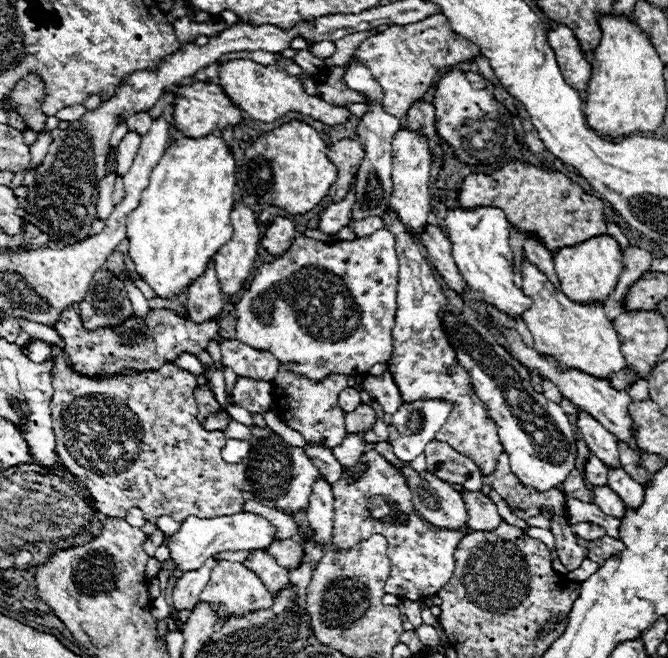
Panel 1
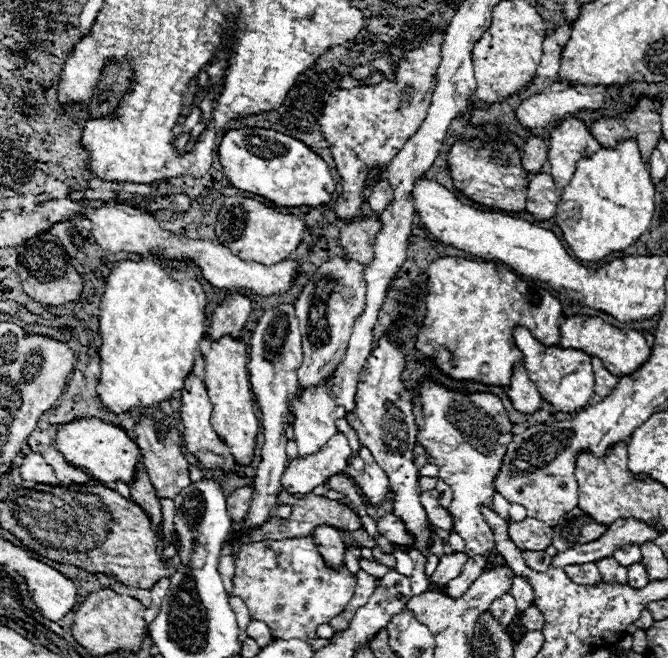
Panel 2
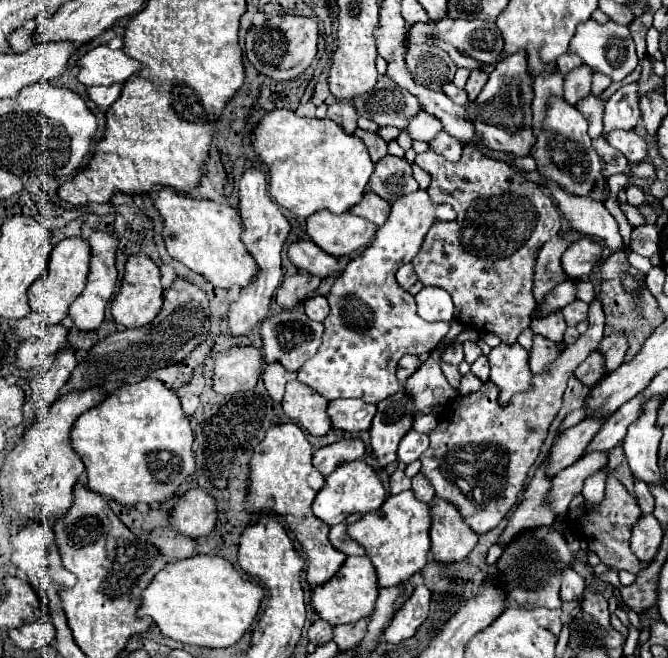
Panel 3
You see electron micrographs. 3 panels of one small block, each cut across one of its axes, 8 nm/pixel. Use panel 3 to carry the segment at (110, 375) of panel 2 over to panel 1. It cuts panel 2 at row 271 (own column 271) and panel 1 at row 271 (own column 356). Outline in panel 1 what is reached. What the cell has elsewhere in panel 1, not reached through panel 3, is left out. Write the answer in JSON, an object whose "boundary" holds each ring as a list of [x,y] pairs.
{"boundary":[[[216,132],[188,140],[174,140],[152,168],[150,182],[138,208],[128,216],[130,258],[142,280],[160,296],[178,296],[206,268],[208,260],[232,236],[230,212],[234,206],[236,160],[224,138]]]}

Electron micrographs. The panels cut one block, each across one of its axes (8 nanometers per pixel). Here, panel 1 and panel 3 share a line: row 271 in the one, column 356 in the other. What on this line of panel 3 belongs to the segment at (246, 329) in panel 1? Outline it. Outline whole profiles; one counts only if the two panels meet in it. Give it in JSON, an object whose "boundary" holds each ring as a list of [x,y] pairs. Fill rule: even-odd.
{"boundary":[[[416,190],[392,204],[392,212],[386,224],[378,228],[376,240],[336,278],[328,294],[330,316],[324,320],[326,330],[320,352],[298,370],[300,382],[328,400],[360,398],[372,404],[400,390],[396,380],[398,360],[404,354],[422,354],[436,348],[448,334],[450,322],[422,320],[416,312],[414,296],[396,282],[396,272],[418,254],[432,224],[454,218],[456,212],[450,204],[434,204],[426,190]],[[358,302],[364,308],[358,308]]]}

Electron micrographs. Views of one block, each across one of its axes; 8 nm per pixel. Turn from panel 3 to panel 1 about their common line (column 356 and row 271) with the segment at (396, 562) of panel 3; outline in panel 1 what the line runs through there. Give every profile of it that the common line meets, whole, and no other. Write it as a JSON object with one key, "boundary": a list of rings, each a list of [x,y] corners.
{"boundary":[[[522,256],[522,278],[524,294],[532,298],[532,306],[522,314],[528,330],[534,338],[534,348],[544,354],[552,354],[560,360],[562,368],[578,368],[596,378],[608,378],[612,372],[624,368],[626,358],[620,350],[618,334],[610,320],[604,316],[602,304],[582,304],[570,300],[560,288],[556,288],[546,274],[526,256]]]}

